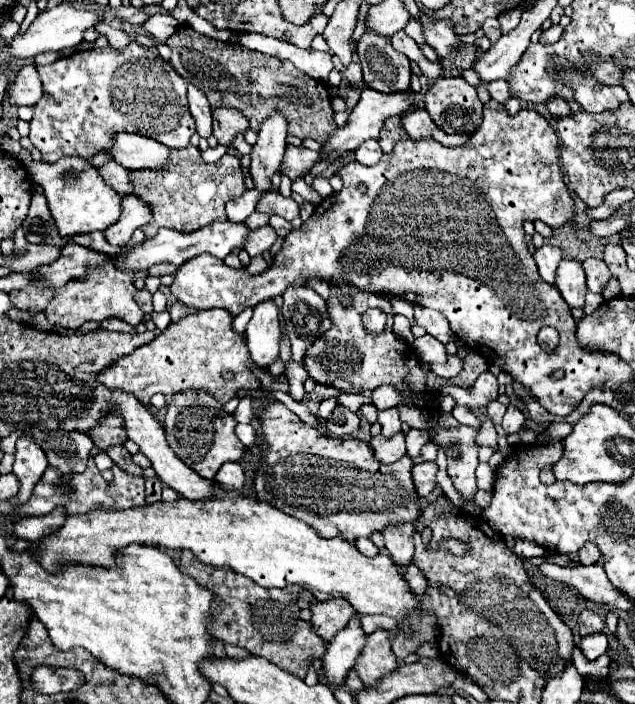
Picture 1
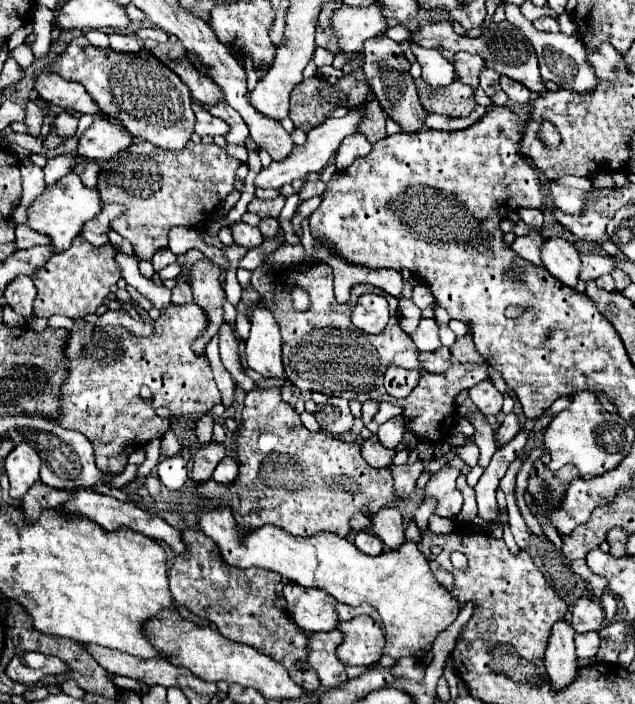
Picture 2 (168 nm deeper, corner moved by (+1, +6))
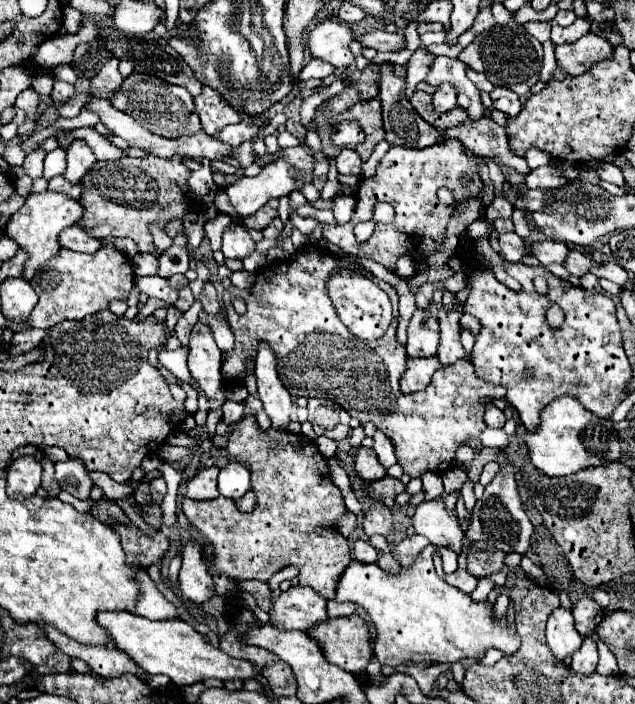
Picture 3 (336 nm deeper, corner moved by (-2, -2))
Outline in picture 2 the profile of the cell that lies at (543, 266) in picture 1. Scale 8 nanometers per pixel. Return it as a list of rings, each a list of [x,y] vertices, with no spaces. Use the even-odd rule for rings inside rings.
[[[525,234],[525,236],[519,236],[511,248],[525,260],[537,264],[537,266],[543,266],[543,260],[541,260],[541,246],[543,246],[543,236],[541,234]]]

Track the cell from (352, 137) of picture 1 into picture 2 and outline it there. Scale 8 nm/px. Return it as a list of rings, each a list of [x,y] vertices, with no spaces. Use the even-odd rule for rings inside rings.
[[[351,108],[347,112],[347,116],[343,116],[343,118],[327,118],[325,122],[321,122],[319,126],[315,126],[307,134],[307,142],[303,146],[297,146],[289,154],[289,158],[281,160],[281,162],[271,162],[269,168],[263,168],[255,178],[255,186],[257,188],[281,188],[283,184],[291,184],[293,180],[303,178],[309,172],[321,172],[329,164],[329,160],[337,154],[343,138],[349,134],[355,134],[359,130],[361,122],[363,122],[363,110],[361,108]]]

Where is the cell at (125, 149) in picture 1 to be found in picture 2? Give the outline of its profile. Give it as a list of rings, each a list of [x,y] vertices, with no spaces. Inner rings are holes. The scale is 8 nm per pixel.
[[[95,118],[95,122],[79,138],[77,154],[93,160],[115,158],[115,154],[127,150],[133,144],[131,132],[119,126],[113,118]]]

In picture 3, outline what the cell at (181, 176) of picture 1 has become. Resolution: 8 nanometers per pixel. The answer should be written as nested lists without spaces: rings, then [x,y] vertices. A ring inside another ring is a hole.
[[[148,156],[148,158],[122,158],[116,162],[94,162],[90,170],[84,174],[82,182],[82,208],[86,214],[82,214],[82,226],[92,238],[104,240],[104,238],[132,238],[138,246],[140,252],[154,252],[152,236],[148,230],[148,224],[158,224],[164,228],[172,218],[184,218],[186,206],[190,206],[190,192],[188,192],[188,180],[190,170],[182,164],[180,156],[172,158],[158,158],[158,156]]]

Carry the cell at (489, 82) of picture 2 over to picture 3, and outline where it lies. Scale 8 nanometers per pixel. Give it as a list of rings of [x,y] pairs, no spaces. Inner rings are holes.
[[[468,68],[466,70],[466,76],[476,84],[476,88],[478,90],[484,90],[484,92],[490,92],[490,90],[494,90],[494,86],[488,82],[488,78],[484,76],[484,74],[480,74],[480,72],[474,72],[472,68]]]

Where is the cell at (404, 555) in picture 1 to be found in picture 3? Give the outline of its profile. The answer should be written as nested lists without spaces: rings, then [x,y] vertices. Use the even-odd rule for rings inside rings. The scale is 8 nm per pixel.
[[[370,506],[362,518],[362,528],[368,536],[372,534],[388,536],[392,532],[392,524],[394,524],[394,516],[388,506]]]

